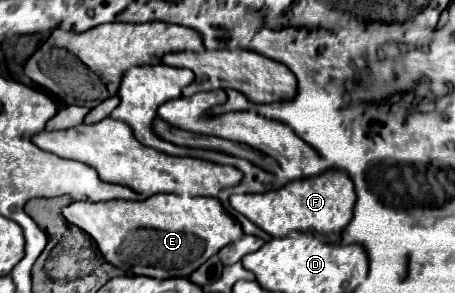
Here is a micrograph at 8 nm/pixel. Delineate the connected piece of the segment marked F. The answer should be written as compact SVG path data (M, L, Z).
M327 170L321 176L309 176L301 180L293 180L279 190L265 194L233 194L231 206L247 216L253 224L263 228L275 238L283 238L289 230L309 232L321 238L329 238L331 242L339 242L341 230L349 224L353 216L355 192L353 182L343 170Z

